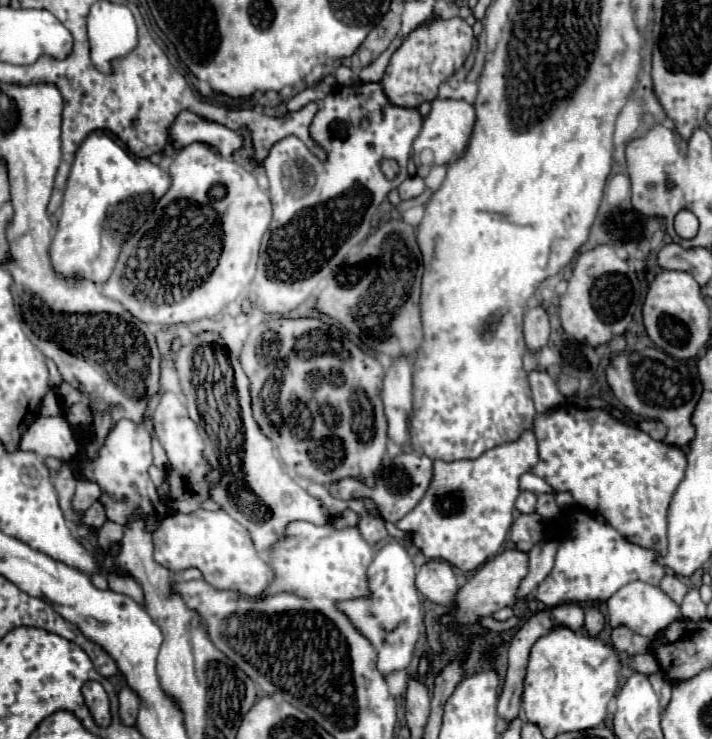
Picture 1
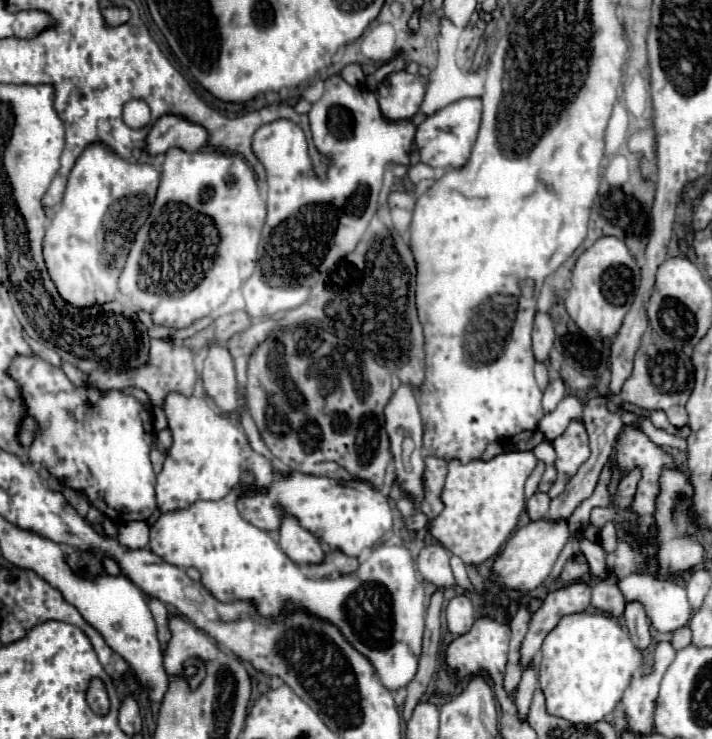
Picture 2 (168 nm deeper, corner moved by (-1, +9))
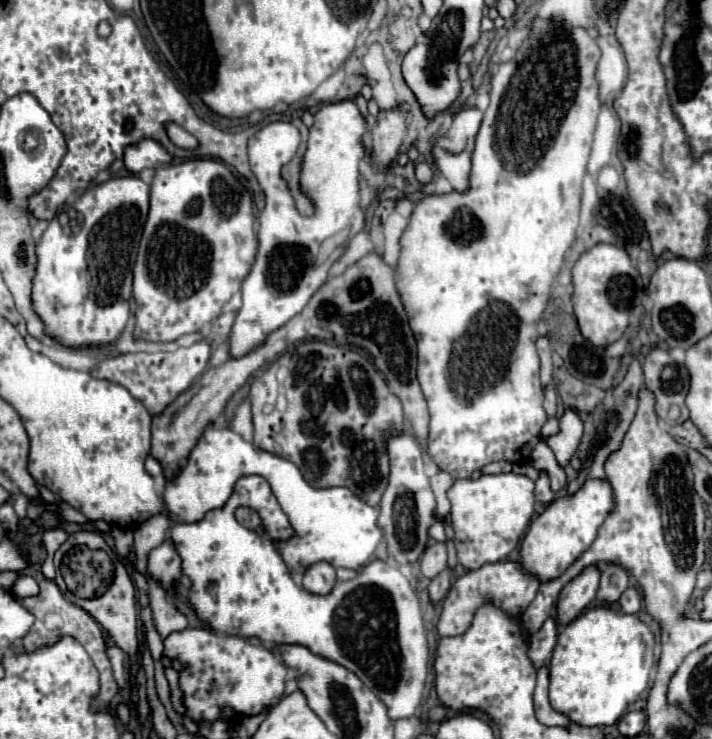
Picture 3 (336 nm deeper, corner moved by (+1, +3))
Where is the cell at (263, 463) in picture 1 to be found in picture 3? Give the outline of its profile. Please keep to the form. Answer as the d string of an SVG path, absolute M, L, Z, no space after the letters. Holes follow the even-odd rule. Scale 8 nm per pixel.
M315 563L303 575L305 591L317 595L329 595L333 591L335 581L337 581L335 569L329 563Z

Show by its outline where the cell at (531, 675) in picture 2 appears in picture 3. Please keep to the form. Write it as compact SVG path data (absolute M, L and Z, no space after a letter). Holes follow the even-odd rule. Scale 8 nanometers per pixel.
M549 617L543 627L531 635L531 645L529 645L529 657L533 661L533 665L539 669L545 663L549 663L551 653L557 645L557 635L559 635L559 625L553 617Z

